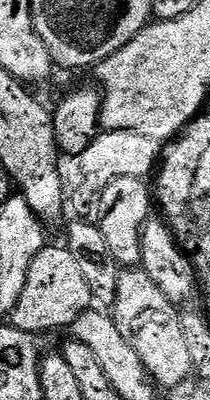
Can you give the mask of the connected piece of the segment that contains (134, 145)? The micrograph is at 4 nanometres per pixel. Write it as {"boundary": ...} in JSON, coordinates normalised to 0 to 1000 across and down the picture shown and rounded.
{"boundary":[[[510,323],[471,330],[467,343],[419,363],[381,390],[310,390],[276,410],[286,448],[305,458],[305,498],[314,500],[300,523],[319,555],[348,558],[405,545],[429,523],[429,510],[552,448],[695,448],[757,420],[776,355],[724,348],[705,338],[667,338],[648,328],[552,328]]]}

